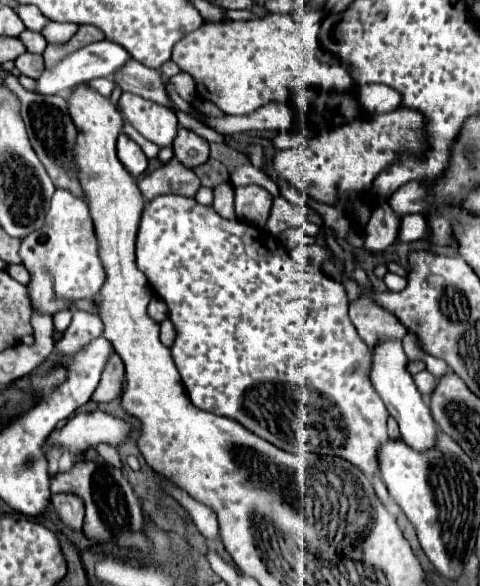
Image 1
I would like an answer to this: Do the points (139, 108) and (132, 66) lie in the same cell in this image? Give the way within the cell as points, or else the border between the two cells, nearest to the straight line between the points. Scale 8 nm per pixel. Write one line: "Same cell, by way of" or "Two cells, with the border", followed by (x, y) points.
Two cells, with the border (123, 92), (134, 93), (139, 95), (139, 97), (143, 97), (143, 99), (175, 109)

